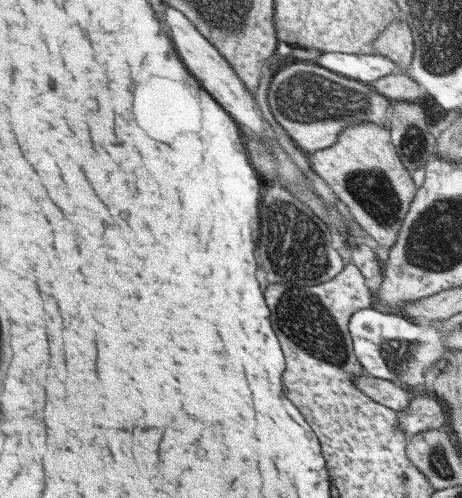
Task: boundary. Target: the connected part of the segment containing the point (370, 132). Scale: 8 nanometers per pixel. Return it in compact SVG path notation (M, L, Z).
M371 122L359 123L355 127L341 130L341 139L336 139L332 146L309 154L313 172L321 177L336 198L348 207L356 225L375 240L379 261L387 262L388 250L396 243L399 223L404 221L403 215L408 211L417 188L409 177L410 173L401 165L394 147L389 143L389 129Z

